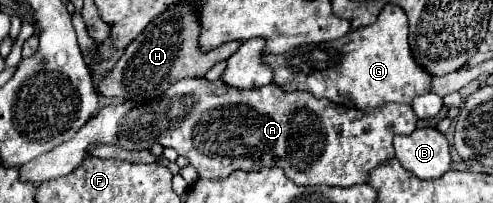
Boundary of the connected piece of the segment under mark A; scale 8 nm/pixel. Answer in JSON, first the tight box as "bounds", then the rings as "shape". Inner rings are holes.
{"bounds":[21,78,417,186],"shape":[[[185,78],[175,82],[163,96],[147,102],[147,104],[119,104],[105,106],[99,110],[95,118],[91,118],[75,138],[57,146],[55,150],[35,158],[35,162],[27,162],[21,168],[21,180],[25,182],[45,182],[59,176],[69,174],[73,168],[81,164],[87,156],[87,146],[91,142],[115,144],[127,150],[149,150],[153,144],[161,144],[165,148],[175,148],[181,156],[187,156],[189,162],[197,168],[201,178],[217,180],[227,178],[233,170],[263,170],[263,168],[281,168],[289,180],[295,184],[327,184],[327,186],[353,186],[367,184],[369,172],[391,158],[395,158],[393,136],[395,134],[411,134],[417,126],[417,116],[407,104],[385,104],[371,112],[361,112],[357,108],[345,108],[333,104],[325,98],[317,100],[309,92],[285,92],[277,84],[267,84],[255,90],[241,90],[233,86],[225,86],[225,82],[207,82],[205,78]]]}

